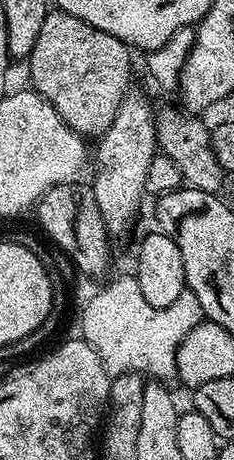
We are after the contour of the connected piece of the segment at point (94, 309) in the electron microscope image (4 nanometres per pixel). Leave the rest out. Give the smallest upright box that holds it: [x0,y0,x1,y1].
[81,276,204,380]

